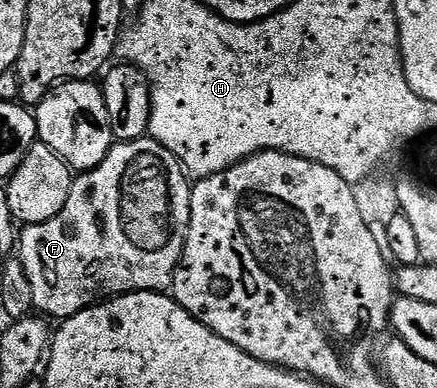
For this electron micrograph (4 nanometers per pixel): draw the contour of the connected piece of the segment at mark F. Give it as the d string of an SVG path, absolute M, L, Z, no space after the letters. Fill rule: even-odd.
M123 140L114 143L113 149L107 154L107 158L103 158L103 162L99 162L99 166L89 172L80 173L74 179L71 194L67 194L67 206L63 206L63 210L59 210L55 218L20 229L19 259L31 281L31 291L35 294L33 306L38 313L60 322L79 314L84 308L91 308L94 304L114 296L124 296L126 292L166 291L166 281L164 284L161 280L148 280L149 271L154 268L157 272L176 273L189 238L179 238L177 244L171 244L171 238L189 236L189 232L165 232L165 224L169 224L169 220L163 220L163 246L155 250L141 248L127 234L123 206L125 202L121 200L121 194L125 192L125 178L133 170L131 166L135 166L143 156L153 156L159 162L159 166L147 168L145 172L147 182L149 176L155 176L155 186L159 188L159 170L161 166L165 166L165 172L169 176L169 180L165 182L165 194L169 194L169 190L175 190L175 186L191 186L190 177L175 158L175 154L171 154L171 150L164 148L157 140Z

